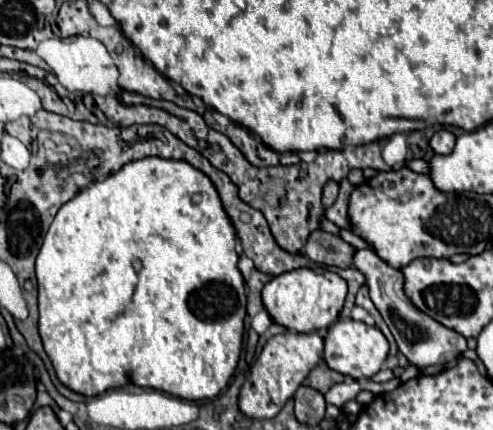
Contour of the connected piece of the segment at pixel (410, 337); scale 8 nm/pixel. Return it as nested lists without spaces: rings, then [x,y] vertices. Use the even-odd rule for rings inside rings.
[[[357,249],[353,253],[353,267],[357,267],[365,275],[367,287],[371,293],[371,301],[375,303],[375,307],[383,315],[385,323],[389,325],[389,329],[391,329],[391,333],[399,345],[399,351],[409,359],[409,363],[417,365],[419,369],[429,367],[429,365],[443,365],[447,361],[457,359],[457,355],[467,349],[467,341],[463,335],[459,335],[453,329],[443,327],[441,323],[437,323],[429,315],[423,315],[423,311],[419,311],[403,295],[403,273],[399,269],[383,263],[369,249]]]

